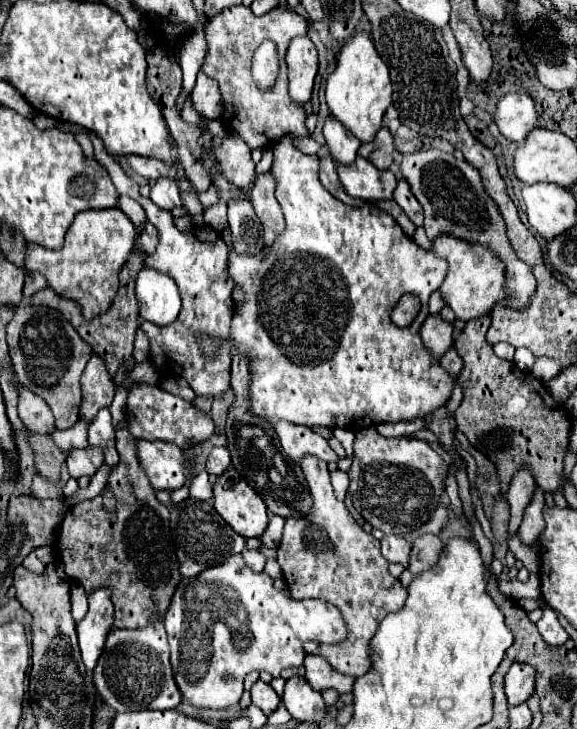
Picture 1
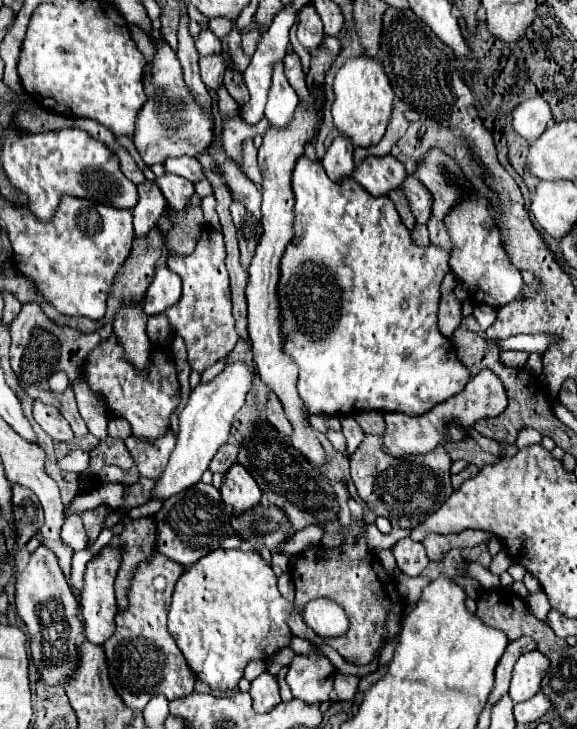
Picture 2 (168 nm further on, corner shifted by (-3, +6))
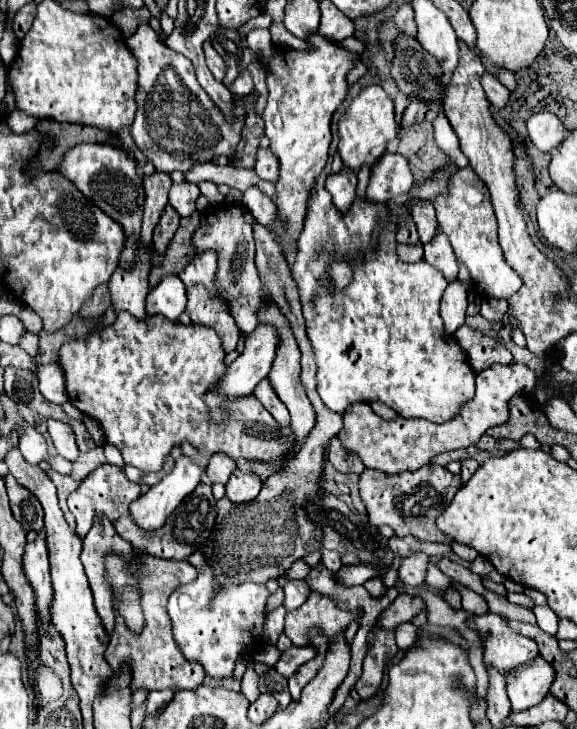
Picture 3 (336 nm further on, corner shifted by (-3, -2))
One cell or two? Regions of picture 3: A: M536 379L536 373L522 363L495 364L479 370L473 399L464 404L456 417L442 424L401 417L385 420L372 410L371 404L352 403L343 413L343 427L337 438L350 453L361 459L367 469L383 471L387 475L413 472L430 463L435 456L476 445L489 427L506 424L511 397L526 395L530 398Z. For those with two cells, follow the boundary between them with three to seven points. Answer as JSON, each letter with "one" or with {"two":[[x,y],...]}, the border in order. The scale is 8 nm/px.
{"A":"one"}

